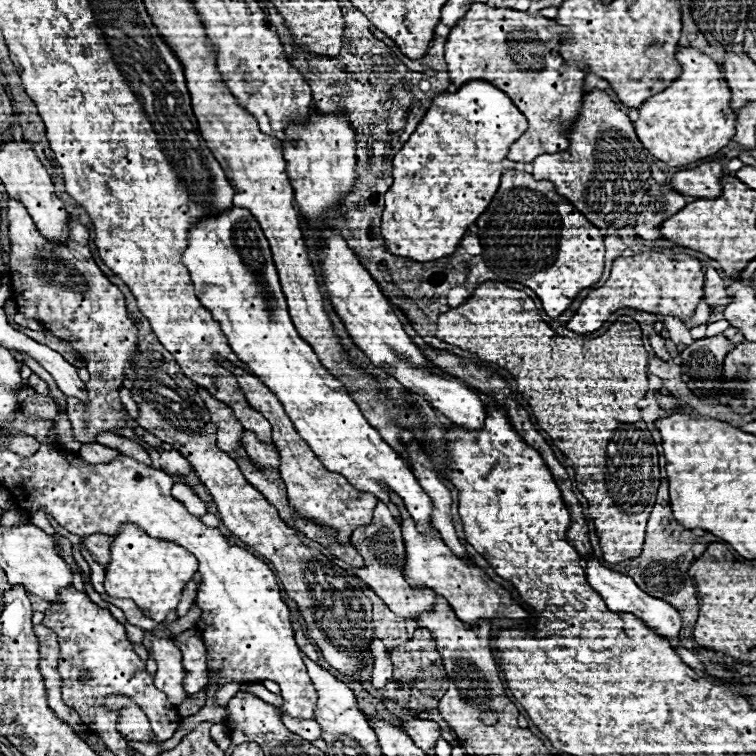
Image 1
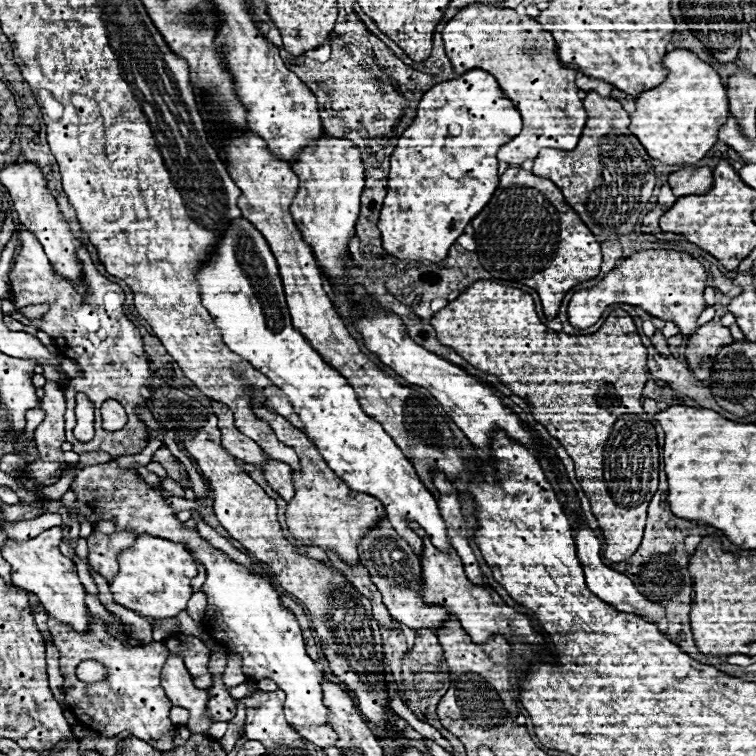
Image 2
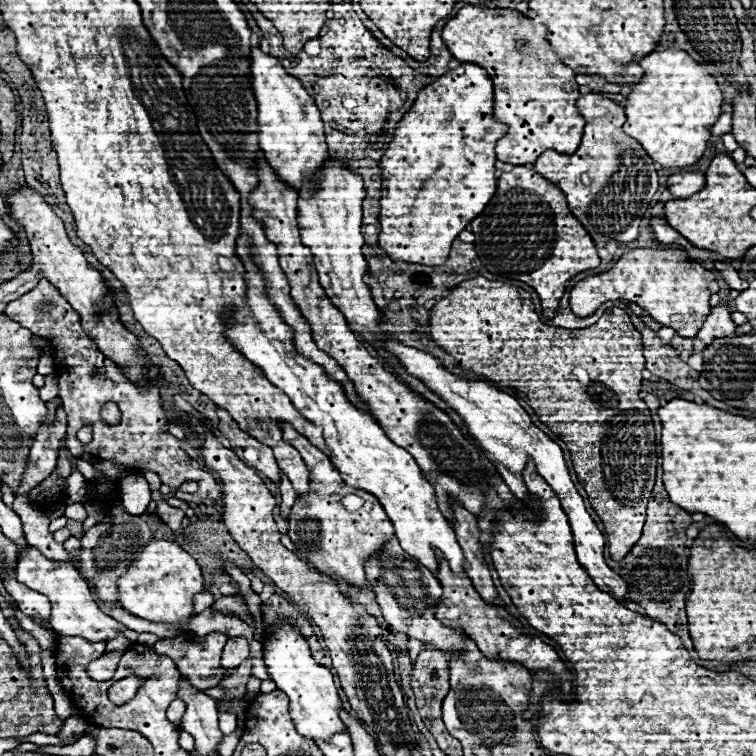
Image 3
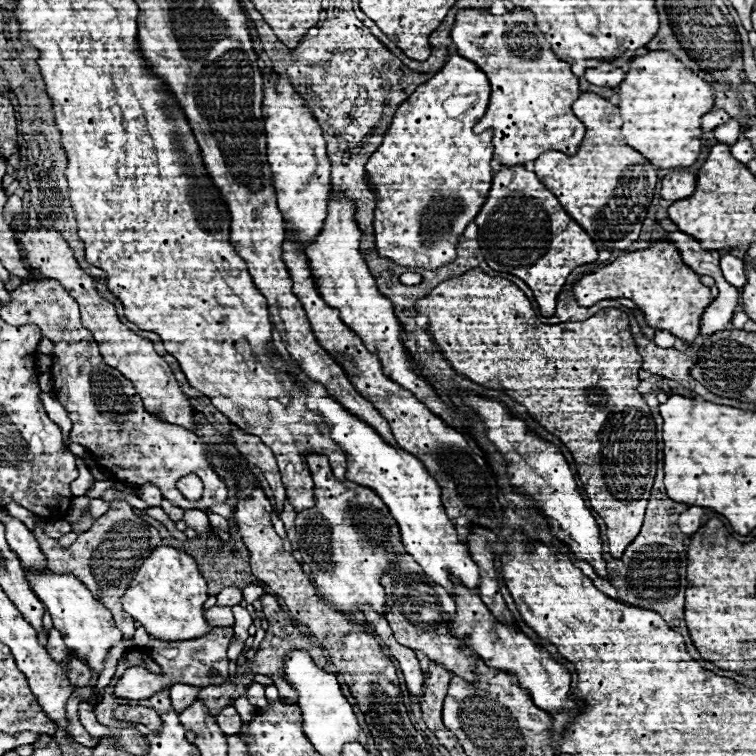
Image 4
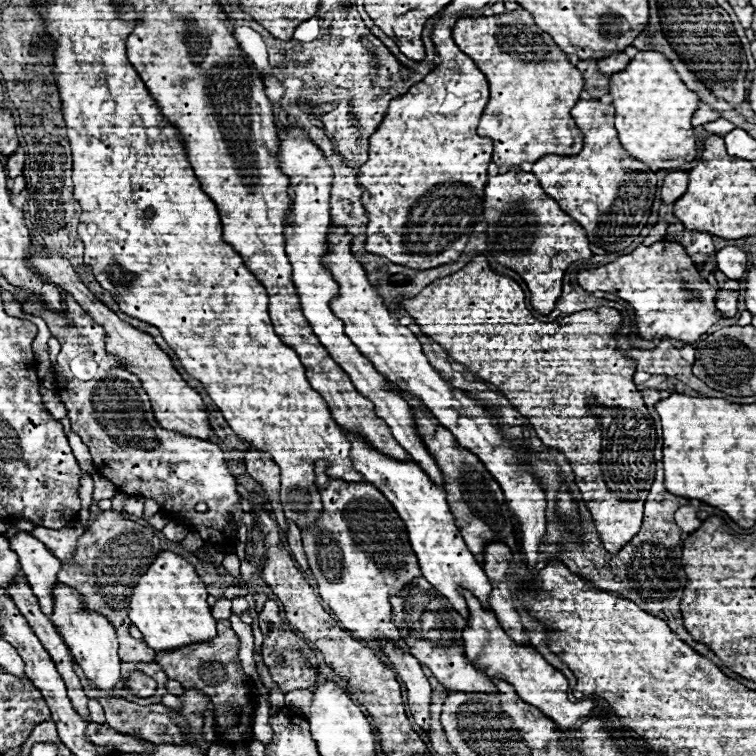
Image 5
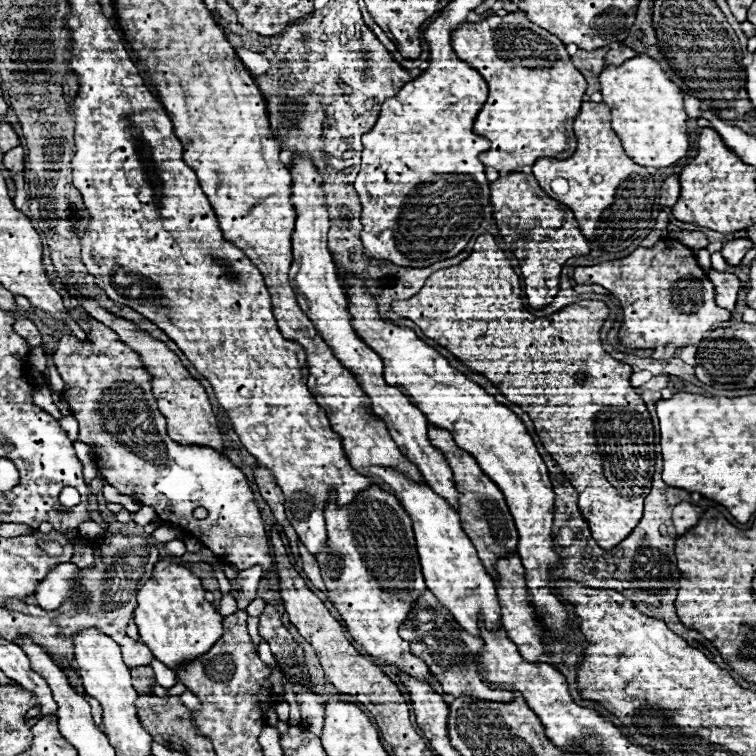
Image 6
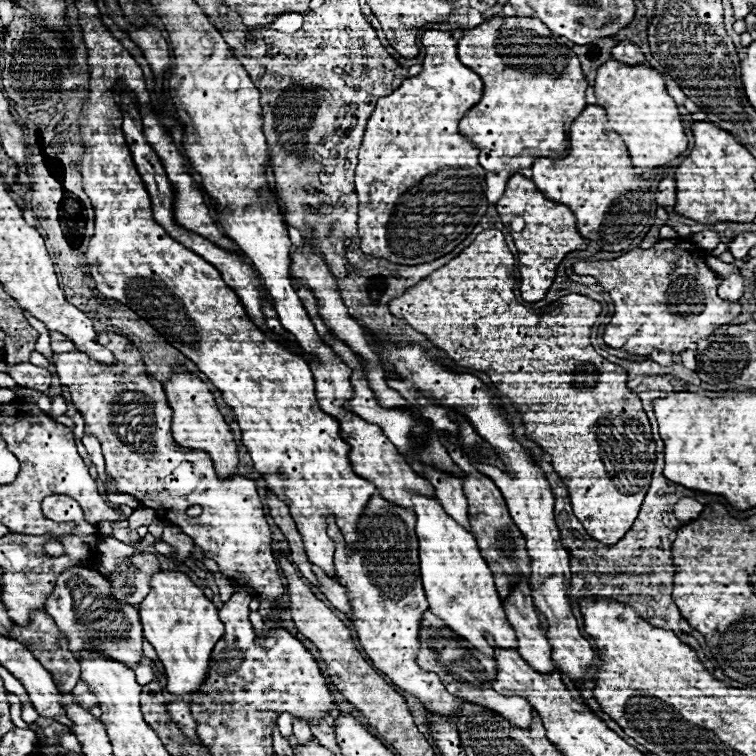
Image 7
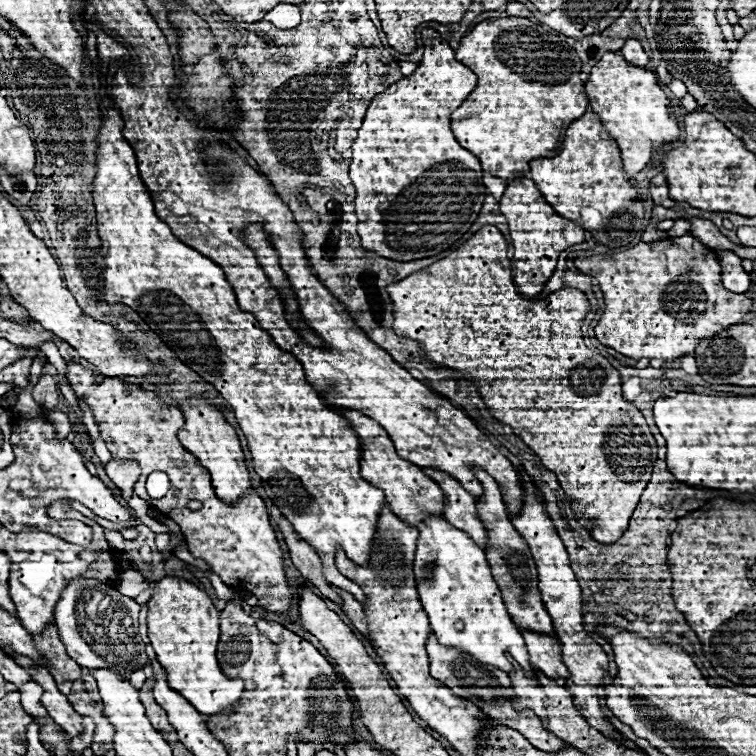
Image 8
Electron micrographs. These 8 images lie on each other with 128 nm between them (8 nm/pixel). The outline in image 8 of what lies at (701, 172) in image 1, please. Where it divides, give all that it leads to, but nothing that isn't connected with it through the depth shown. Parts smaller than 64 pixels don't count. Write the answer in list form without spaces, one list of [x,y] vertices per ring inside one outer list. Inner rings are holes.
[[[658,174],[650,180],[650,196],[652,196],[654,204],[660,204],[664,208],[674,206],[674,200],[668,196],[668,184],[664,180],[664,174]]]

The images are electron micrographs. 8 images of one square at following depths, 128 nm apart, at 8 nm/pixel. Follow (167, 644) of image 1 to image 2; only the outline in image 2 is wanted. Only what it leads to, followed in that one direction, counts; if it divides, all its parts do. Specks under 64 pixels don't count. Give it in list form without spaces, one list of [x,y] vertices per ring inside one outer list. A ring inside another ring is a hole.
[[[174,654],[168,656],[162,672],[162,686],[174,706],[182,706],[190,712],[190,720],[186,728],[192,734],[210,736],[210,726],[214,724],[214,720],[206,712],[208,692],[192,684],[192,676],[186,670],[180,656],[174,656]]]

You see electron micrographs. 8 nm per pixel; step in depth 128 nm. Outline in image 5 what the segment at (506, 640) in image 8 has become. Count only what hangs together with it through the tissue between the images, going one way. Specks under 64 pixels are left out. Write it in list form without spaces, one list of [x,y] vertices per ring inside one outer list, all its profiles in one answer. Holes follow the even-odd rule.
[[[348,432],[344,436],[352,442],[350,458],[352,458],[354,470],[360,472],[366,482],[376,484],[376,488],[380,492],[384,492],[384,496],[390,500],[390,504],[396,508],[396,512],[404,520],[404,524],[408,528],[410,544],[418,556],[424,578],[442,596],[446,596],[450,600],[454,610],[464,620],[468,620],[470,614],[466,608],[466,600],[460,594],[460,588],[470,590],[482,602],[482,606],[486,610],[490,610],[488,596],[492,592],[492,586],[490,586],[482,566],[476,562],[474,554],[468,550],[468,546],[462,540],[462,534],[460,534],[460,530],[454,522],[454,516],[450,512],[450,506],[446,502],[444,488],[436,488],[436,484],[432,484],[432,480],[428,480],[428,476],[420,470],[418,464],[380,456],[378,452],[372,452],[372,448],[368,448],[368,444],[364,444],[364,440],[360,440],[358,436],[352,436]]]

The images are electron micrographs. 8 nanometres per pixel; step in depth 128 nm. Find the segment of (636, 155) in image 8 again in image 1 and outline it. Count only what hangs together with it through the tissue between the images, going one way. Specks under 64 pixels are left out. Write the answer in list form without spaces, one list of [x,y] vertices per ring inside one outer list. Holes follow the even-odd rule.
[[[680,48],[676,52],[676,62],[682,68],[680,76],[664,92],[650,96],[640,106],[640,118],[634,122],[636,134],[644,144],[644,148],[658,160],[666,162],[668,166],[684,166],[716,154],[720,148],[724,148],[730,142],[734,134],[734,122],[736,122],[736,114],[730,110],[730,88],[722,76],[720,66],[712,58],[708,58],[706,54],[694,48]]]

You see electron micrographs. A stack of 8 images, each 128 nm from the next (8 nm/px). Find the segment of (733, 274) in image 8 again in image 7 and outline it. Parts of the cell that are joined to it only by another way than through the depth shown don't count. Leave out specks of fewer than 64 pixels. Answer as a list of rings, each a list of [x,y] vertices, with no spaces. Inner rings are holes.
[[[744,278],[740,280],[722,280],[720,284],[720,298],[724,300],[738,300],[744,292]]]

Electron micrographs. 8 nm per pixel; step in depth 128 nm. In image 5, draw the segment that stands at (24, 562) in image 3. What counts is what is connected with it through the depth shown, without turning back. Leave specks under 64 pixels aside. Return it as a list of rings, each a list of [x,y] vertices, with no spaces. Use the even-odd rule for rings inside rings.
[[[56,584],[54,588],[54,612],[52,624],[62,634],[66,646],[70,648],[76,664],[84,670],[86,678],[94,684],[96,690],[102,690],[110,698],[118,698],[116,684],[120,684],[120,658],[118,658],[118,640],[108,618],[98,612],[84,612],[80,596],[72,592],[66,584]]]

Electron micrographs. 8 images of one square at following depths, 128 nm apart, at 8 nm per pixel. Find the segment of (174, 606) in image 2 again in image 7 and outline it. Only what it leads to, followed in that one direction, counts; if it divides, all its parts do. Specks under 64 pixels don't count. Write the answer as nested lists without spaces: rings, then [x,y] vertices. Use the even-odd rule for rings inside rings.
[[[156,572],[150,580],[150,592],[138,610],[144,638],[154,646],[160,662],[164,664],[168,692],[184,698],[200,694],[200,688],[208,676],[210,652],[224,634],[218,608],[184,572]]]

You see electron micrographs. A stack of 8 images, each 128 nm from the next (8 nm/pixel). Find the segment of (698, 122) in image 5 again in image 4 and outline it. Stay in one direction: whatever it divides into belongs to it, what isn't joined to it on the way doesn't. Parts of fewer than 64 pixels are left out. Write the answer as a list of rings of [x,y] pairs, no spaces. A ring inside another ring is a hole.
[[[712,108],[710,112],[706,112],[702,118],[700,118],[700,126],[702,130],[714,130],[716,126],[724,124],[730,116],[722,110],[722,108]]]

